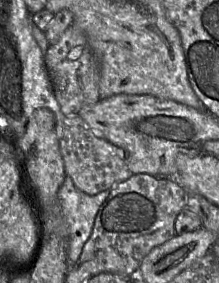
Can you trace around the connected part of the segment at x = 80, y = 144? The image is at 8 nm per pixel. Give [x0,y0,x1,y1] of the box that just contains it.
[59,116,133,195]

